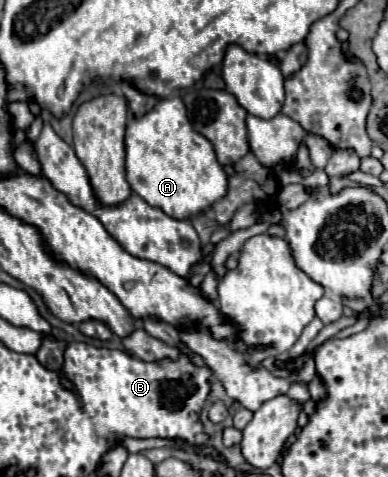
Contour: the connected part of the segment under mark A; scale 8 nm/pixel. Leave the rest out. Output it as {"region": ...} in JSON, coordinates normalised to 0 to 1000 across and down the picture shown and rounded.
{"region":[[[464,201],[407,210],[381,239],[330,252],[325,373],[356,411],[454,461],[485,461],[541,440],[588,398],[588,369],[562,344],[552,310],[490,264]]]}

